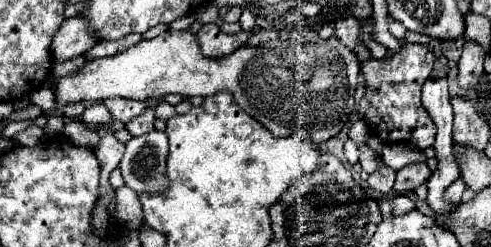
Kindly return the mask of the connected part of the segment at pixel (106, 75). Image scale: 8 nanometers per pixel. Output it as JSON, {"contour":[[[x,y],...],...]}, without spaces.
{"contour":[[[165,31],[163,35],[151,41],[139,41],[137,45],[129,47],[123,53],[103,59],[91,59],[83,69],[61,77],[55,83],[57,95],[57,113],[63,111],[63,105],[73,101],[103,101],[109,97],[125,97],[125,99],[157,99],[167,93],[177,93],[183,97],[209,97],[219,91],[229,91],[235,103],[251,117],[255,117],[263,127],[267,127],[273,135],[309,135],[315,145],[335,137],[349,115],[355,109],[355,89],[359,77],[359,59],[353,51],[343,47],[335,37],[329,39],[315,39],[309,43],[299,43],[293,39],[287,41],[269,41],[259,47],[241,47],[231,55],[209,59],[203,57],[199,45],[195,41],[195,33],[191,31]]]}

